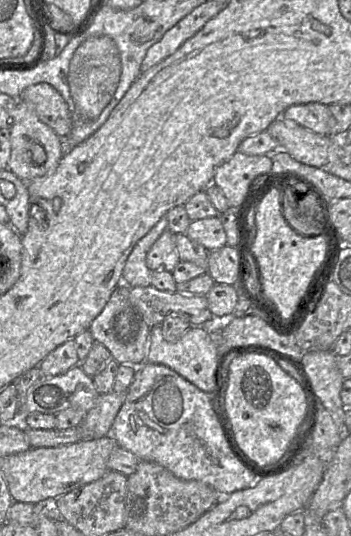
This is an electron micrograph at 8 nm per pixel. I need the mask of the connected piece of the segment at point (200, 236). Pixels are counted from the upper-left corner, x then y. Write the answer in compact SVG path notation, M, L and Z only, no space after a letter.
M219 216L191 221L186 234L208 251L227 245L227 235Z

